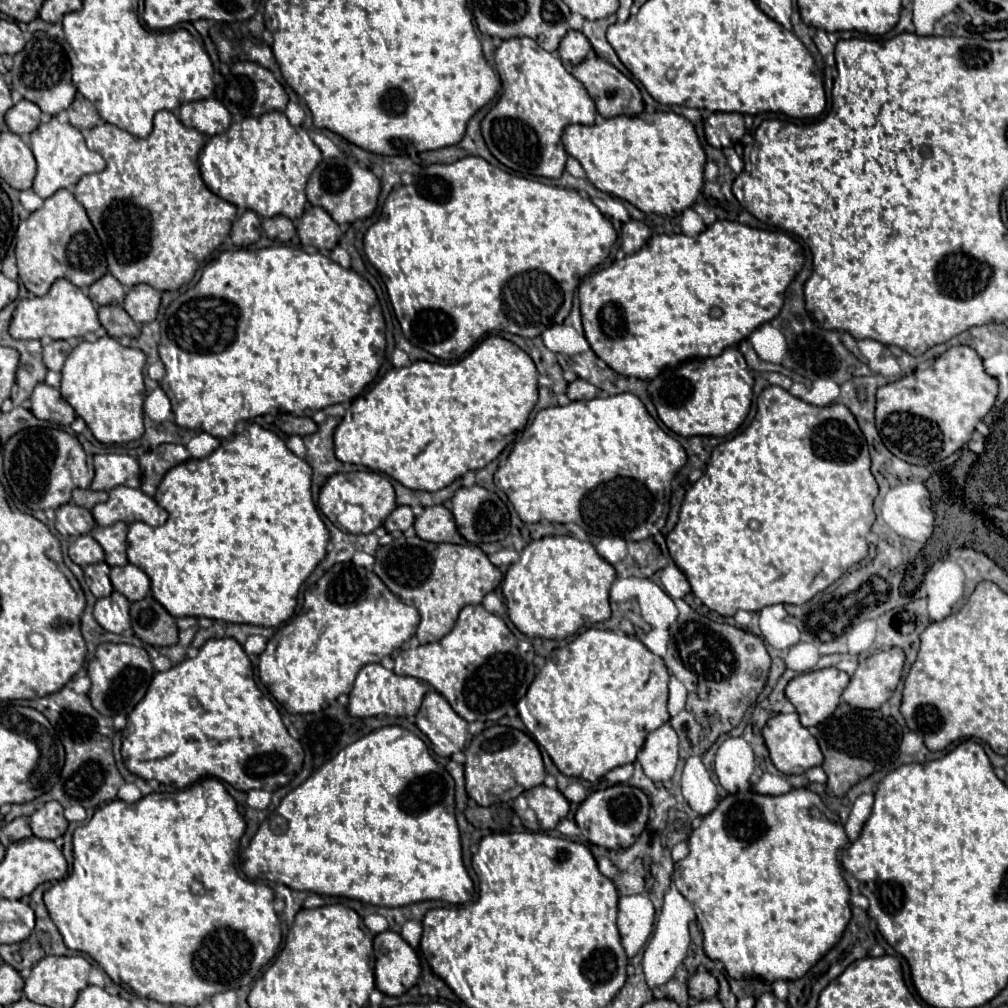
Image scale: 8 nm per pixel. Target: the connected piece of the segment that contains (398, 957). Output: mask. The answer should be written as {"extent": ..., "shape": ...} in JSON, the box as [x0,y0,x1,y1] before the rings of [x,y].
{"extent":[374,930,420,996],"shape":[[[386,930],[374,938],[375,985],[388,996],[400,996],[420,978],[420,960],[412,946],[396,932]]]}

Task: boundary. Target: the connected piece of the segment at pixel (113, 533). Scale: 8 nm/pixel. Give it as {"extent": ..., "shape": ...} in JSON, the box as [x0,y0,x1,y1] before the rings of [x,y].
{"extent":[92,522,128,566],"shape":[[[116,522],[112,526],[96,526],[92,530],[92,536],[98,540],[98,544],[106,552],[108,566],[128,564],[128,560],[126,560],[126,532],[128,532],[128,526],[124,522]]]}

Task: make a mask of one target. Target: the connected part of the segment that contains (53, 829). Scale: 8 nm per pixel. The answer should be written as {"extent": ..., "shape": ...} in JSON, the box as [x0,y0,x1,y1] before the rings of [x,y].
{"extent":[28,802,66,840],"shape":[[[48,802],[42,804],[30,818],[28,824],[34,832],[34,836],[44,838],[44,840],[56,840],[58,836],[62,836],[66,832],[66,818],[62,814],[62,806],[58,802]]]}

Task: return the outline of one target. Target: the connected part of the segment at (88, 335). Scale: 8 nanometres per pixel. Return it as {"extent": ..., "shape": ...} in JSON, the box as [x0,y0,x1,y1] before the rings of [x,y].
{"extent":[8,280,107,342],"shape":[[[56,280],[46,296],[32,296],[20,300],[8,332],[16,340],[40,340],[44,336],[50,336],[52,340],[68,340],[72,336],[78,336],[86,342],[96,342],[98,338],[107,336],[107,332],[98,322],[92,300],[68,280]]]}

